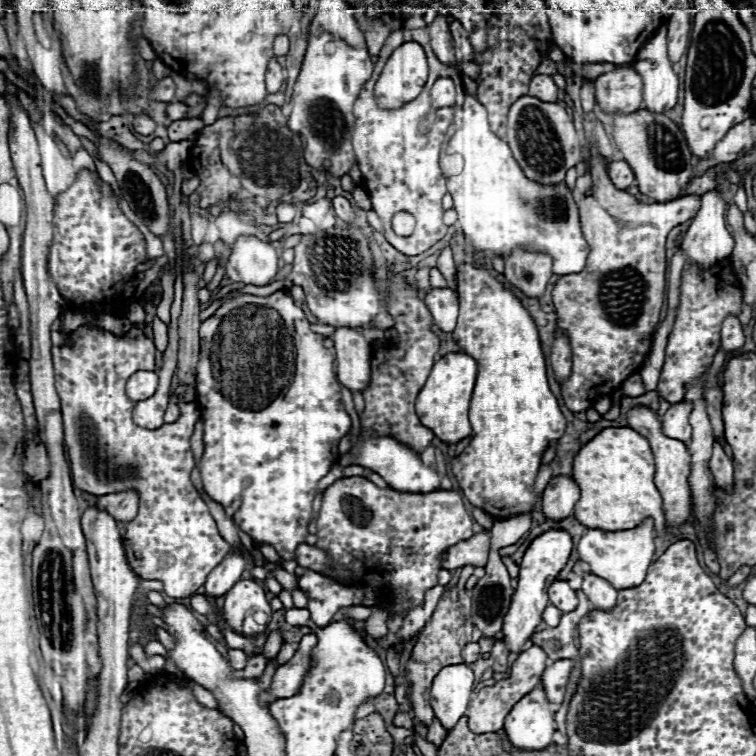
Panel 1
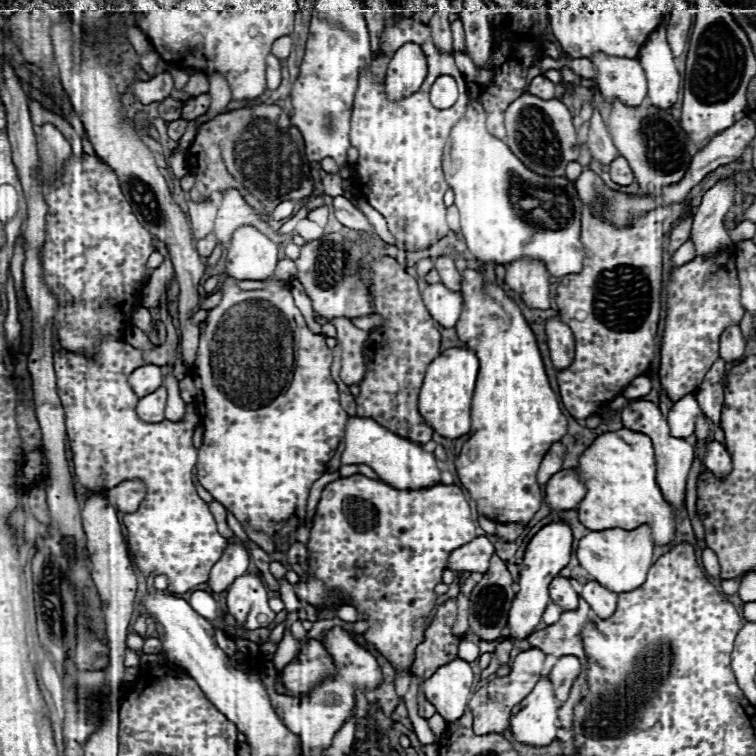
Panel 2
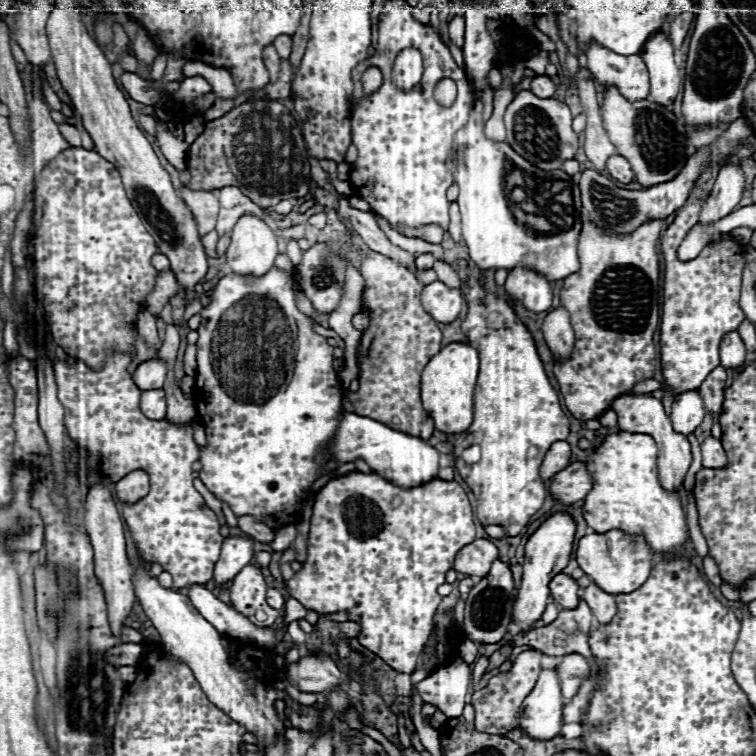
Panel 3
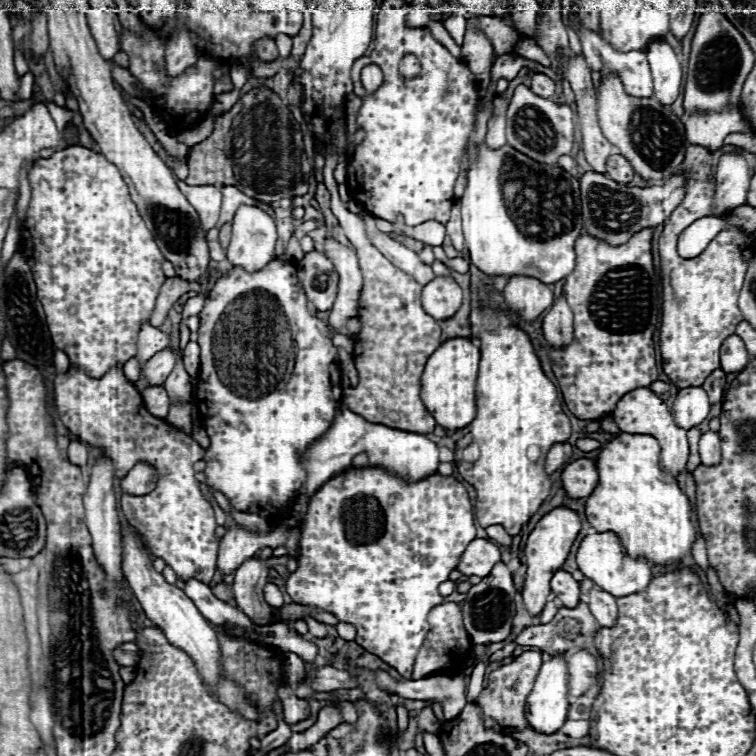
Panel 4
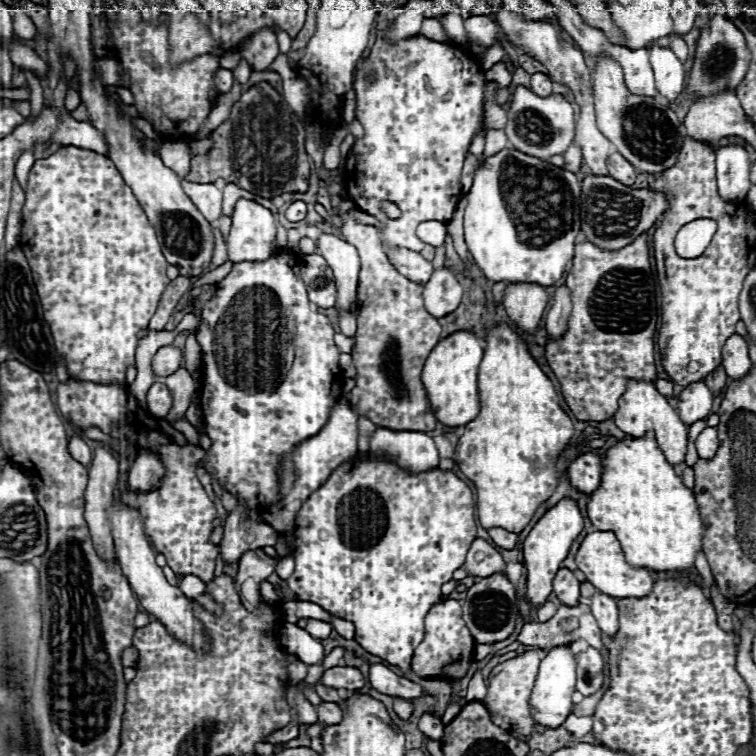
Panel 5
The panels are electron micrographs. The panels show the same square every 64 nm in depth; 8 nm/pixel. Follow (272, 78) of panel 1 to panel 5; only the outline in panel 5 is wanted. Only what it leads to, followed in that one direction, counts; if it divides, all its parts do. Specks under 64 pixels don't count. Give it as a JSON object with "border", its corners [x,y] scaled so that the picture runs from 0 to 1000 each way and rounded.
{"border":[[[344,40],[320,58],[317,71],[336,93],[352,93],[370,71],[365,45],[360,40]]]}

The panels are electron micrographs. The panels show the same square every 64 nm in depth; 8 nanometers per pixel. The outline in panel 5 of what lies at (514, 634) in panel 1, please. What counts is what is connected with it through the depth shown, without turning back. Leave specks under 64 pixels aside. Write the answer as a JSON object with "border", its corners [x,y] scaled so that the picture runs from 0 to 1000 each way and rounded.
{"border":[[[746,659],[709,690],[704,704],[693,714],[690,730],[693,730],[693,749],[698,754],[696,791],[701,794],[704,802],[714,804],[725,794],[725,788],[730,786],[730,767],[733,767],[735,757],[741,754],[741,746],[751,735],[751,728],[754,728],[757,717],[770,704],[770,698],[772,698],[770,696],[770,680],[767,680],[765,669],[757,661]]]}

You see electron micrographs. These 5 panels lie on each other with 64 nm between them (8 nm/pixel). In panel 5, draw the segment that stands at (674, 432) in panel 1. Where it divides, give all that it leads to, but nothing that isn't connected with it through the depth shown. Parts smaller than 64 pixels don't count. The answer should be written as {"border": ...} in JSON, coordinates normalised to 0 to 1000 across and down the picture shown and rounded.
{"border":[[[918,505],[918,508],[907,511],[899,519],[897,534],[894,534],[897,550],[902,553],[902,558],[907,563],[913,563],[923,556],[931,556],[939,548],[939,540],[942,540],[942,521],[931,505]]]}

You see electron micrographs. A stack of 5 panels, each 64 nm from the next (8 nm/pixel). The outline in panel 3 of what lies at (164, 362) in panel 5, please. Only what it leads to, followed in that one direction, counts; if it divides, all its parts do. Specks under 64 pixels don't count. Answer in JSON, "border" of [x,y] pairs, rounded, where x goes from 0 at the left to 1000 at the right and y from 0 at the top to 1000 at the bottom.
{"border":[[[193,476],[188,479],[180,492],[175,495],[177,508],[183,511],[183,516],[204,516],[204,513],[214,513],[220,500],[220,481],[214,476]]]}

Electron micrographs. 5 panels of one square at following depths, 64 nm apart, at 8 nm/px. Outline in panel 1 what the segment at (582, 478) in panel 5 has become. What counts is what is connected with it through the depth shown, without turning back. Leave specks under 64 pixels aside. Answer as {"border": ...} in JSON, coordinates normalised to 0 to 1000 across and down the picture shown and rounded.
{"border":[[[733,630],[717,653],[717,677],[728,688],[746,688],[759,677],[767,648],[754,630]]]}

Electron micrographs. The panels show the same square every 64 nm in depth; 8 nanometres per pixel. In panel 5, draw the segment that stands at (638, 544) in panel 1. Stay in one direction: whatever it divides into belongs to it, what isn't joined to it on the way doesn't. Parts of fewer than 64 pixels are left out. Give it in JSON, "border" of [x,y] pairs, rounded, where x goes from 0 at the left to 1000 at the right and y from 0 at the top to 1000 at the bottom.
{"border":[[[780,704],[767,720],[767,728],[762,733],[765,751],[775,759],[775,767],[783,770],[796,786],[804,786],[810,791],[847,791],[860,786],[862,780],[862,762],[854,751],[839,751],[828,743],[825,730],[812,709],[812,704]]]}

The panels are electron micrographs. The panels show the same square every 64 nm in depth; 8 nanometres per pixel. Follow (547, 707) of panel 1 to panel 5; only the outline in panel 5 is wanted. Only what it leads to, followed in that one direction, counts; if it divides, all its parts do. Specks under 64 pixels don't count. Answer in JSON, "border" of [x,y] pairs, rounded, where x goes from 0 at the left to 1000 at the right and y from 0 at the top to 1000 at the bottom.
{"border":[[[735,854],[720,868],[714,876],[714,886],[709,894],[709,905],[701,921],[701,934],[704,934],[704,950],[709,958],[720,963],[738,963],[746,958],[746,952],[757,942],[757,918],[762,907],[762,876],[759,865],[754,862],[754,854]]]}

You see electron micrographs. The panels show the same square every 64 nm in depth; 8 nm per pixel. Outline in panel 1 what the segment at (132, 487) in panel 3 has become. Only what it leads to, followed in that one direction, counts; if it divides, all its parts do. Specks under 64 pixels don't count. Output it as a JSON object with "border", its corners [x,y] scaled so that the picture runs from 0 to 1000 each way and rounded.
{"border":[[[177,648],[140,653],[140,656],[116,661],[116,669],[140,675],[146,683],[151,683],[153,690],[172,690],[180,685],[180,677],[183,677],[183,653]]]}

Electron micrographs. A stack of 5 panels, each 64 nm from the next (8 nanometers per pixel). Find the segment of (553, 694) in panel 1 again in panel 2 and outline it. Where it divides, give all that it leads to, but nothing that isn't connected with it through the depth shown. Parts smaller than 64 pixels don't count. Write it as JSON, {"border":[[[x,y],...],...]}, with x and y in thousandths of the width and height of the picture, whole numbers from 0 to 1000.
{"border":[[[743,868],[735,881],[730,884],[730,889],[725,892],[728,902],[730,902],[730,910],[733,910],[733,921],[746,929],[751,923],[751,915],[754,915],[754,907],[759,902],[759,897],[767,892],[770,886],[770,878],[765,876],[762,868]]]}

